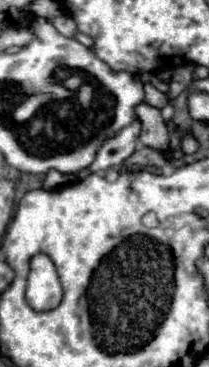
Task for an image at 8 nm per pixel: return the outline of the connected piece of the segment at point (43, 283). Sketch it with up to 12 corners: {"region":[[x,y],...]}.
{"region":[[30,261],[25,298],[38,312],[62,300],[54,262]]}

